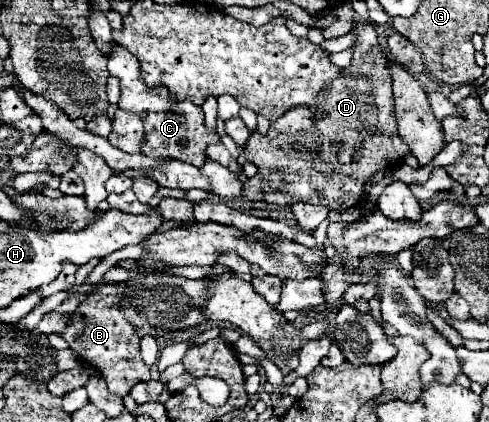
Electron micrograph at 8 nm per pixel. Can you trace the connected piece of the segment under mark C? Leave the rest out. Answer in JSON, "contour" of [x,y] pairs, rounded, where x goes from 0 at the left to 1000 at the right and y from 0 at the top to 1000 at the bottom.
{"contour":[[[245,104],[229,109],[229,123],[221,133],[221,171],[225,180],[245,190],[249,227],[241,237],[241,256],[258,265],[278,265],[299,303],[299,341],[290,346],[290,365],[307,374],[360,374],[384,389],[413,389],[421,379],[421,346],[434,336],[446,336],[450,327],[421,308],[417,299],[417,265],[393,246],[393,242],[356,242],[339,209],[299,209],[290,180],[286,180],[286,152],[278,133],[270,133],[258,114]]]}

